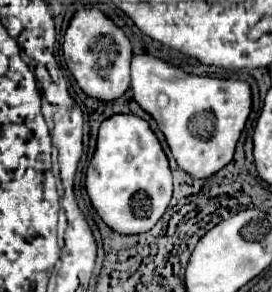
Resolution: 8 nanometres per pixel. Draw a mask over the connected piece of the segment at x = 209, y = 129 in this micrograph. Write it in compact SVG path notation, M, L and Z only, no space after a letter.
M137 54L131 60L131 90L141 108L157 120L175 160L187 174L209 178L231 162L253 106L253 92L245 80L187 74L181 66L157 56Z

